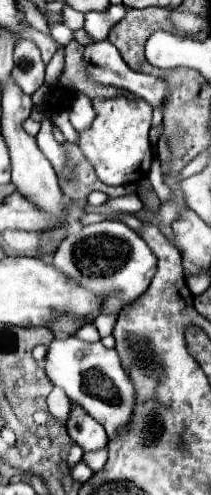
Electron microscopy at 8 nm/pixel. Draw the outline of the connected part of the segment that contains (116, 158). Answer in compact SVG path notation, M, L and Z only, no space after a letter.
M137 96L93 98L91 104L95 110L95 120L87 130L77 132L77 146L81 148L85 158L93 164L99 180L109 186L145 180L153 161L149 139L153 108Z

